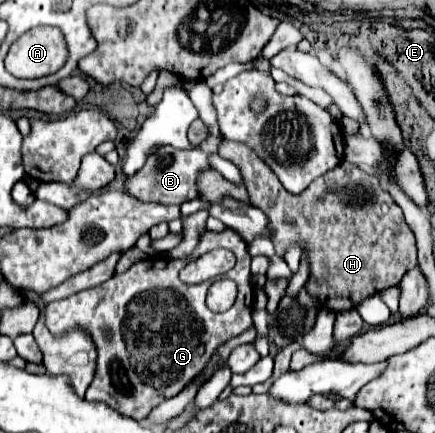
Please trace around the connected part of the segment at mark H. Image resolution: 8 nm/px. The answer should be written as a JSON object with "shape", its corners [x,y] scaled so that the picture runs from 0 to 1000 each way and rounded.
{"shape":[[[513,321],[503,335],[503,353],[508,363],[536,372],[554,390],[563,432],[577,455],[577,473],[595,478],[618,501],[641,589],[651,594],[655,570],[674,557],[710,580],[715,640],[706,649],[706,663],[733,691],[738,709],[752,709],[761,718],[811,714],[834,686],[871,677],[899,658],[917,658],[926,635],[959,612],[954,543],[936,524],[913,469],[899,460],[899,450],[885,436],[876,436],[871,418],[853,400],[839,400],[811,376],[789,372],[747,409],[724,413],[697,446],[674,450],[655,441],[637,404],[595,363],[586,363],[586,349],[572,349],[568,335]]]}

